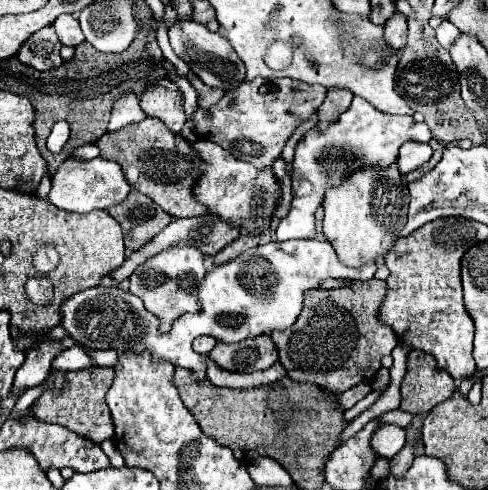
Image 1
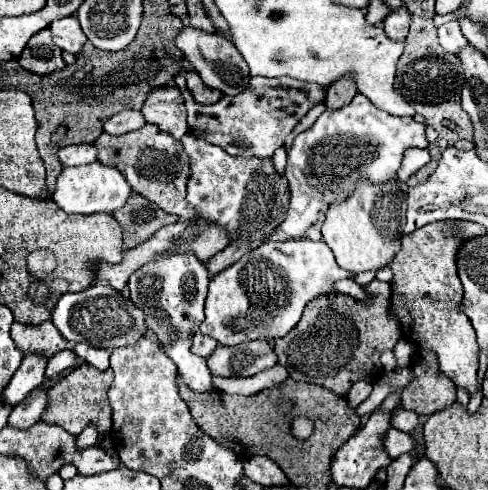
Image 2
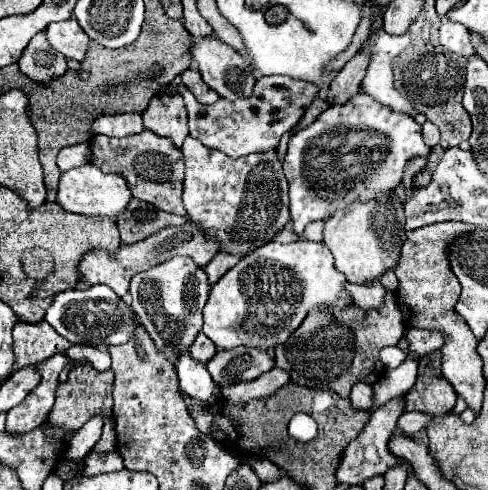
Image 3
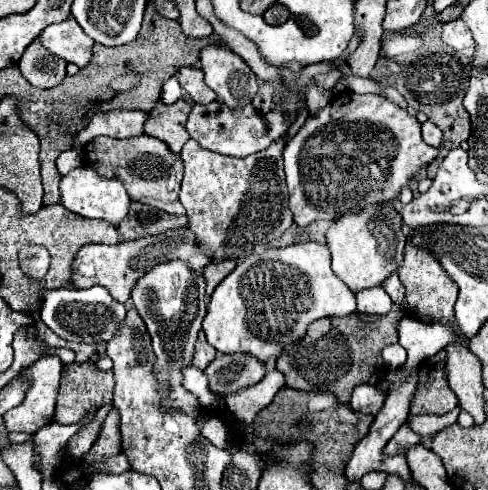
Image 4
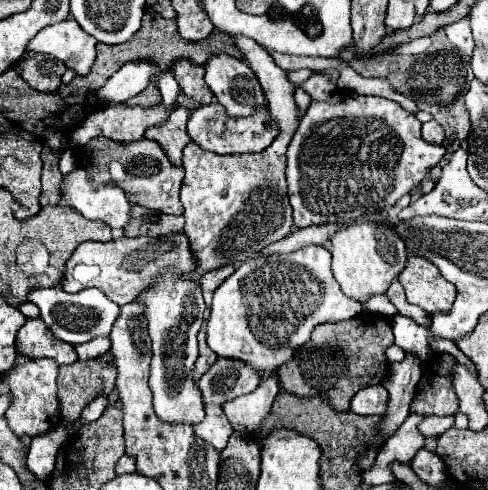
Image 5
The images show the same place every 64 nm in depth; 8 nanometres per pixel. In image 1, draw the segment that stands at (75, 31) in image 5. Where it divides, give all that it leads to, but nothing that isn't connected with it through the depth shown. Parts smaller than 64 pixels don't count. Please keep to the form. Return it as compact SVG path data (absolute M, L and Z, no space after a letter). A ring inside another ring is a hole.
M72 14L58 16L52 26L54 26L56 34L58 34L58 40L60 40L64 46L76 48L78 44L84 42L84 34L82 34L82 30L80 30L80 24L78 24L78 20L76 20Z

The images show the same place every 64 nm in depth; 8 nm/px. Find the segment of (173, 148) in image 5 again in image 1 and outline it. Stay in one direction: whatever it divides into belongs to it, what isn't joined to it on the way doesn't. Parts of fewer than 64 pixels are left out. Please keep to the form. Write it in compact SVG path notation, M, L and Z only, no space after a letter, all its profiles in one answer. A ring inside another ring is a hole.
M158 80L156 84L148 86L148 90L144 90L144 96L140 98L140 106L146 116L164 120L164 124L172 132L180 134L186 122L184 96L172 80Z

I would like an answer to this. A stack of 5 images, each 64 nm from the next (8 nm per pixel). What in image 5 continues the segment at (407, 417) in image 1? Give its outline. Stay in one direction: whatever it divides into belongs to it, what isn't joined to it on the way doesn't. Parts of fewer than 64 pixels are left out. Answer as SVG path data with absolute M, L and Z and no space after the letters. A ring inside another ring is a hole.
M426 416L420 424L420 432L430 438L438 438L440 434L444 434L448 428L454 426L454 416Z

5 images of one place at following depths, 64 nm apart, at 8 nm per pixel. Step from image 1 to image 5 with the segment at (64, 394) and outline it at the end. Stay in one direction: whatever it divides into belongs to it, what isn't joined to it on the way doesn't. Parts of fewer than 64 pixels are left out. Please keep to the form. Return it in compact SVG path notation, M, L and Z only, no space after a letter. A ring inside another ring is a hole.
M104 360L74 362L58 370L58 398L64 422L76 422L80 412L100 394L110 394L116 382L116 366Z

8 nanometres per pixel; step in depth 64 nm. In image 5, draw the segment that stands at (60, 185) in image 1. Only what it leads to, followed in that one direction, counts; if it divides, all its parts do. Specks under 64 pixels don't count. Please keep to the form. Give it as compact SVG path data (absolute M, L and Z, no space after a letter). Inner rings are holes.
M82 168L72 170L64 178L68 190L62 198L64 204L76 208L88 220L100 220L112 230L122 230L130 218L130 202L122 188L116 184L106 184L94 188L88 180L88 172Z

